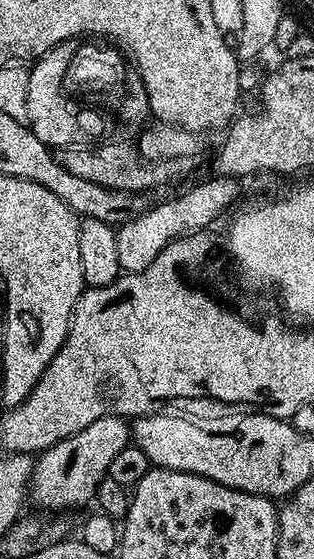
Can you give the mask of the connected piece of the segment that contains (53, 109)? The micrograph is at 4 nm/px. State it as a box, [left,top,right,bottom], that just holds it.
[28,38,103,148]

